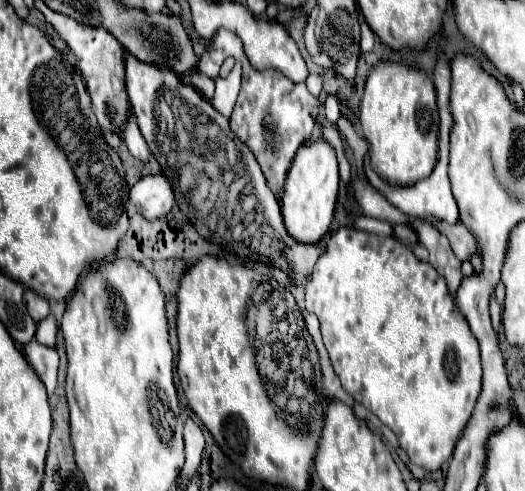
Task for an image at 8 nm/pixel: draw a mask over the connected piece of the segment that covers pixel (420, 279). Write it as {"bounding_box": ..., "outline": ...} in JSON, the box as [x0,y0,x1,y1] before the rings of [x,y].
{"bounding_box":[306,226,482,472],"outline":[[[342,226],[336,232],[332,232],[324,242],[326,242],[326,250],[324,250],[322,258],[318,258],[318,262],[314,264],[314,270],[310,274],[310,282],[306,282],[306,310],[316,314],[320,320],[322,338],[324,338],[324,344],[328,348],[332,366],[334,366],[336,374],[340,376],[344,390],[354,400],[358,400],[366,410],[376,414],[380,418],[380,422],[386,424],[396,434],[400,446],[410,456],[410,460],[428,472],[436,472],[436,470],[440,470],[440,466],[444,462],[450,460],[454,444],[458,442],[458,438],[460,438],[460,434],[462,434],[462,430],[464,430],[464,426],[466,426],[466,422],[474,410],[476,398],[480,396],[480,390],[482,390],[482,366],[480,366],[478,342],[476,342],[468,322],[460,314],[458,306],[454,304],[454,298],[450,296],[448,286],[446,286],[446,280],[438,274],[438,270],[434,270],[434,266],[430,266],[424,260],[418,260],[396,238],[392,238],[392,236],[380,238],[378,234],[370,234],[370,232],[362,232],[362,230]]]}

